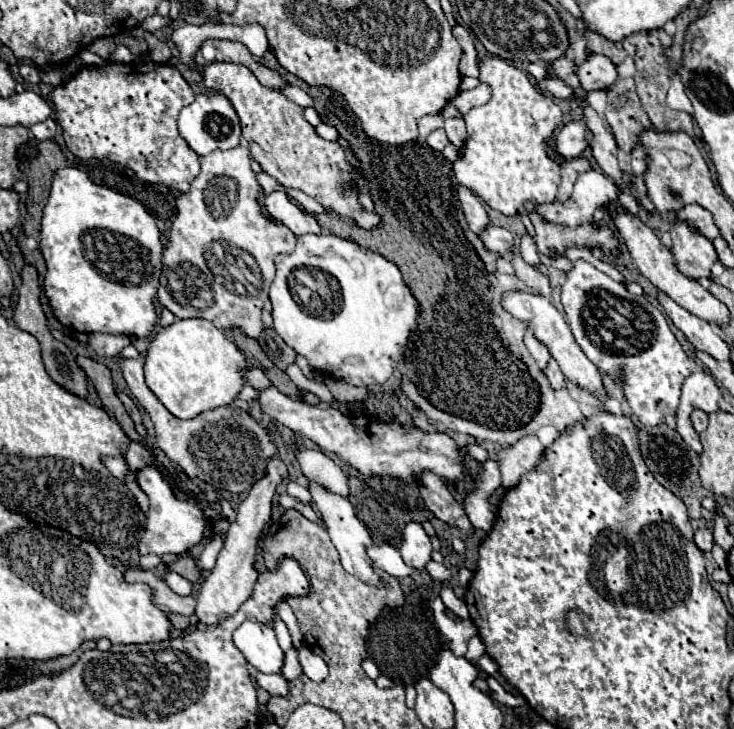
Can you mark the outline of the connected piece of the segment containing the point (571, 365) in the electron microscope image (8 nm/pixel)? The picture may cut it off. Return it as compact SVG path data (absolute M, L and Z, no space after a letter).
M506 292L504 298L502 298L502 306L518 320L526 322L528 328L532 328L534 336L548 346L552 358L558 360L564 376L574 382L576 386L580 386L582 390L594 394L600 402L606 402L608 400L608 392L604 388L604 382L602 382L602 372L596 368L596 364L592 364L588 360L588 356L582 352L582 348L576 344L574 336L572 336L572 330L568 326L568 322L564 320L564 316L550 304L548 298L544 296L534 296L534 294L526 294L526 292Z

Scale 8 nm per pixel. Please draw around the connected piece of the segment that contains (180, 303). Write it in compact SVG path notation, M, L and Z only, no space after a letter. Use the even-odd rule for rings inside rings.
M236 146L232 150L216 150L208 156L200 156L200 166L202 170L192 182L190 192L180 194L180 198L176 200L178 216L172 224L168 246L164 248L164 270L160 276L158 300L176 318L206 318L222 330L238 326L246 336L254 338L264 330L260 314L264 300L268 300L268 288L276 276L274 256L280 252L292 252L292 248L296 246L296 236L286 226L262 214L262 208L258 204L260 184L250 168L248 148ZM206 252L216 252L218 268L210 270Z

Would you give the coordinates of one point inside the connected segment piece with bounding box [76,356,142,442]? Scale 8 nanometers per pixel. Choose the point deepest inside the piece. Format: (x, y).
(100, 375)

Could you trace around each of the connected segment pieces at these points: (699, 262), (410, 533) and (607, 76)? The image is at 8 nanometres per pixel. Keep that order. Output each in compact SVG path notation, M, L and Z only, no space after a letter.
M676 222L670 230L672 234L672 254L676 258L678 270L688 278L710 276L712 264L718 260L712 242L688 222Z
M410 522L406 528L404 528L404 536L402 536L402 544L400 544L400 554L402 554L402 560L416 568L416 570L424 570L426 564L432 560L432 544L430 544L430 538L426 536L424 528L416 522Z
M594 54L594 56L590 56L590 60L586 60L578 66L578 78L580 78L582 88L588 92L606 90L616 82L618 70L610 58L602 56L602 54Z

